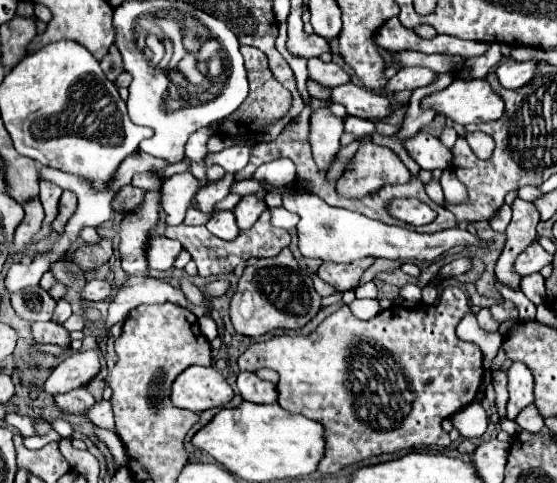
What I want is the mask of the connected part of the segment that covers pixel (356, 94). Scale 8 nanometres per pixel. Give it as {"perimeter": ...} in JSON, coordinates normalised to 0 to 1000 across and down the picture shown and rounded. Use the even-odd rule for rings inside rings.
{"perimeter":[[[619,172],[594,180],[594,209],[619,217],[627,238],[648,246],[688,246],[698,230],[698,209],[684,193],[670,193],[655,180],[641,180],[637,172]]]}

